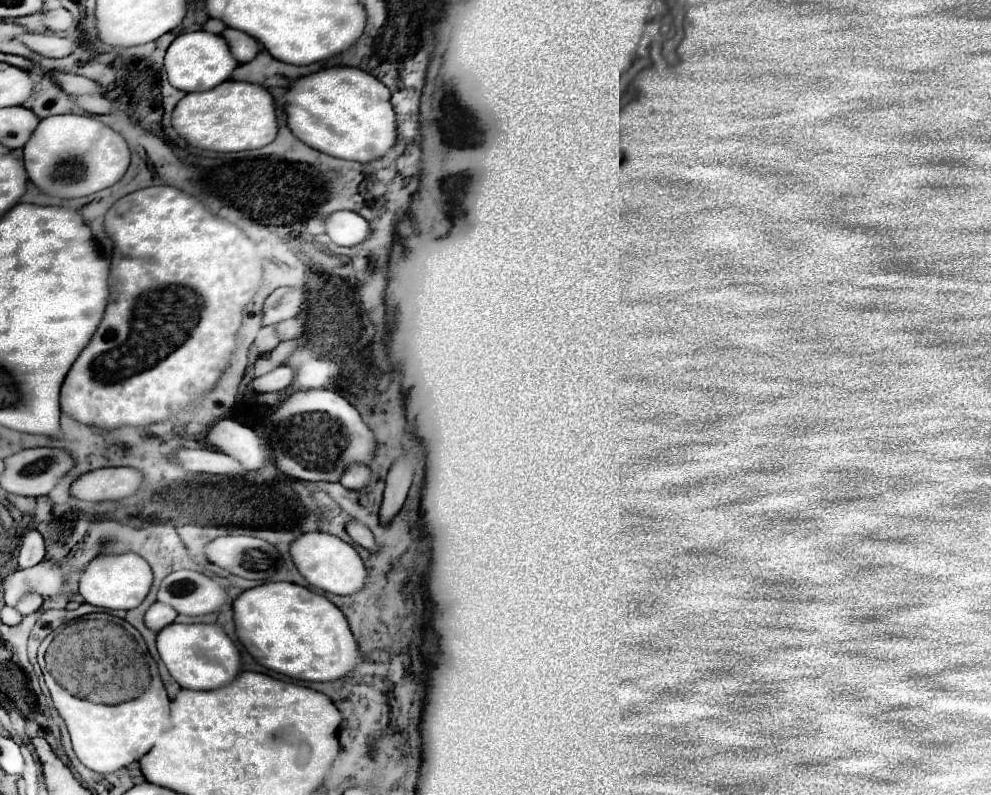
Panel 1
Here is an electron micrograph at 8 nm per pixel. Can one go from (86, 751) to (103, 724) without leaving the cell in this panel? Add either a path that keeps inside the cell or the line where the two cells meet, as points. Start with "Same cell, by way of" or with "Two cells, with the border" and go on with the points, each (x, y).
Same cell, by way of (94, 736)

